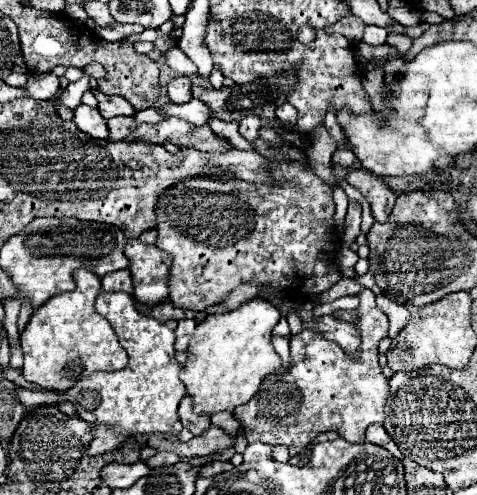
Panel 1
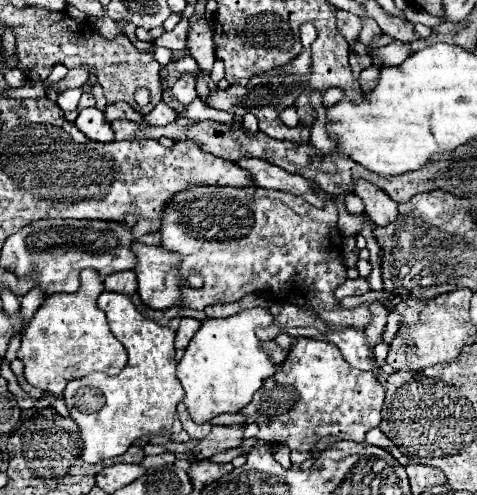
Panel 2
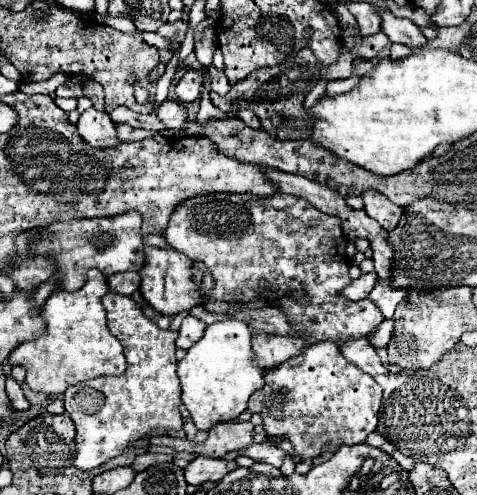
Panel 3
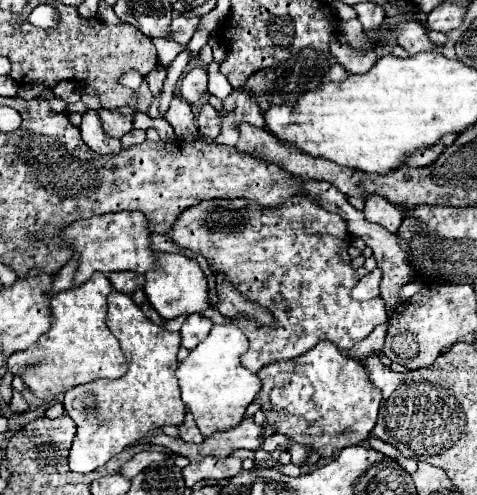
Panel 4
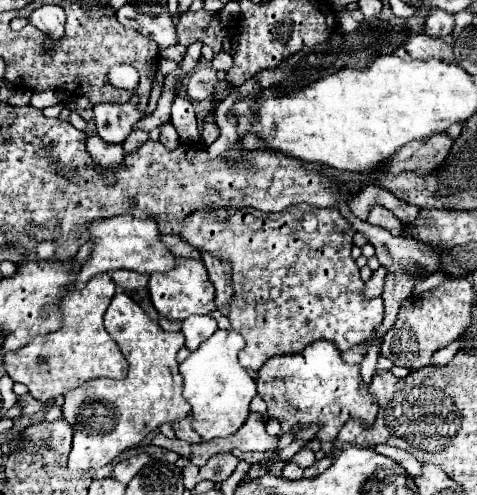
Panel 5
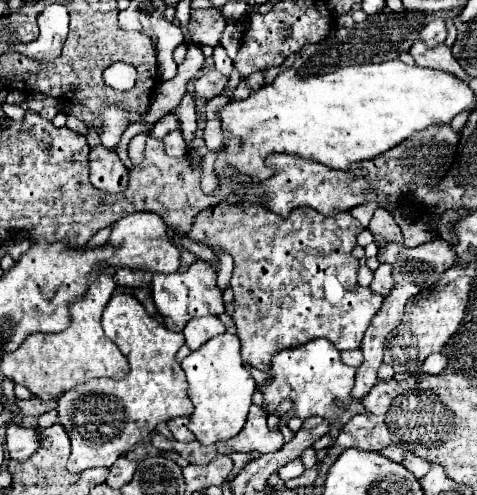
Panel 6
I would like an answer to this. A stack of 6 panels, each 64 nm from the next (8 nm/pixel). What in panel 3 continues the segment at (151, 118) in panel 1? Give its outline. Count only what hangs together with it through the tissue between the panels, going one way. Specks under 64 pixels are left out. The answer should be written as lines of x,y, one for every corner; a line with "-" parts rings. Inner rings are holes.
164,100
158,108
156,108
156,116
160,118
160,122
164,122
164,126
166,128
170,128
170,130
178,130
182,124
184,124
184,120
188,120
188,116
186,116
186,112
182,110
182,106
178,104
178,102
170,102
170,100

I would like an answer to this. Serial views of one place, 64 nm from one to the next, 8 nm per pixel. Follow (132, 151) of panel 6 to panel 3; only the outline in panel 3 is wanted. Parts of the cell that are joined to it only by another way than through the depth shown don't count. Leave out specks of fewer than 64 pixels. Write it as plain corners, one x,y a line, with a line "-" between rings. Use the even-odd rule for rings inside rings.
116,124
116,130
118,130
120,142
136,142
136,140
144,140
144,138
154,136
152,130
138,130
138,128
132,128
130,124

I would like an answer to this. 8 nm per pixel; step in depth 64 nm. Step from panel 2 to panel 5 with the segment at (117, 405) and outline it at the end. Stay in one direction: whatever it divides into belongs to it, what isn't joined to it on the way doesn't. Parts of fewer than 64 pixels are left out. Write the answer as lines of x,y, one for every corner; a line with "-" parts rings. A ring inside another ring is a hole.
124,292
114,294
104,314
104,328
126,354
130,368
122,380
96,378
64,396
64,418
74,424
70,470
88,472
106,466
126,448
138,446
160,424
174,424
190,414
190,404
182,398
182,376
176,360
178,350
184,346
184,334
162,330

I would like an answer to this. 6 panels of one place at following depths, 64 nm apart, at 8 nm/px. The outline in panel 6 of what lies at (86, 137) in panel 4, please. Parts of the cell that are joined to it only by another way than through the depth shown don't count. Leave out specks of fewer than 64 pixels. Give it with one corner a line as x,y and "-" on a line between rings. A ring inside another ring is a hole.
90,148
90,180
104,192
120,192
126,188
128,172
114,148

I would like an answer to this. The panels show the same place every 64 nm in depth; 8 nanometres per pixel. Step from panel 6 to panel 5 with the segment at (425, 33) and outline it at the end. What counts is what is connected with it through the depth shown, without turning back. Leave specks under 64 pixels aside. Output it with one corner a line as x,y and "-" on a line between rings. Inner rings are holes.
440,8
430,10
430,14
426,18
426,24
424,24
424,32
428,36
436,36
436,38
452,34
452,30
454,30
454,18
456,18
456,14
444,12

